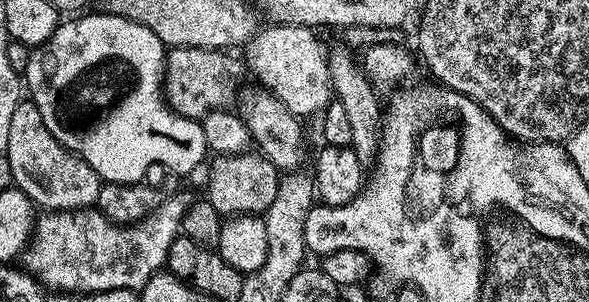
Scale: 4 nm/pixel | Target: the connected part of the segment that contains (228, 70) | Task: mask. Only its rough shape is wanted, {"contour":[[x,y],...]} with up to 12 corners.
{"contour":[[204,46],[165,56],[165,101],[179,116],[228,111],[247,78],[240,57]]}

